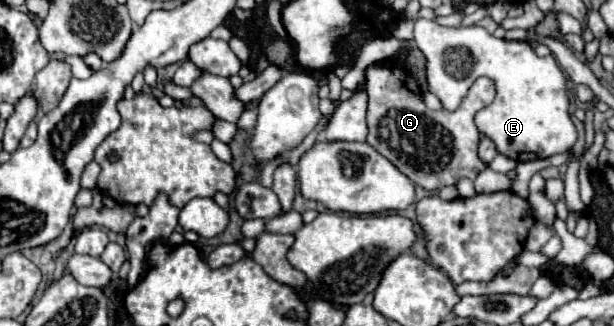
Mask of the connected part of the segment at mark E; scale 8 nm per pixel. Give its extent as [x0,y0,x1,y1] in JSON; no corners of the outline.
[415,18,577,160]

